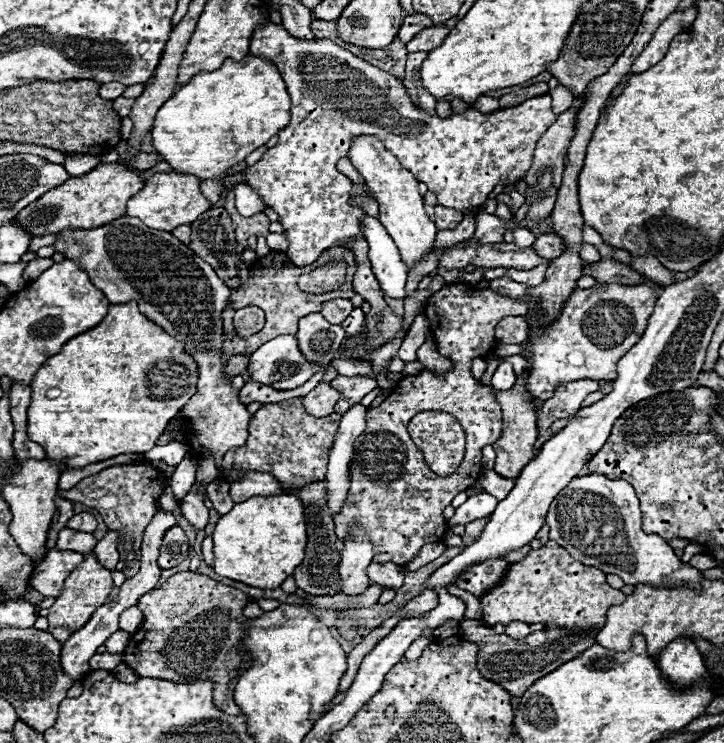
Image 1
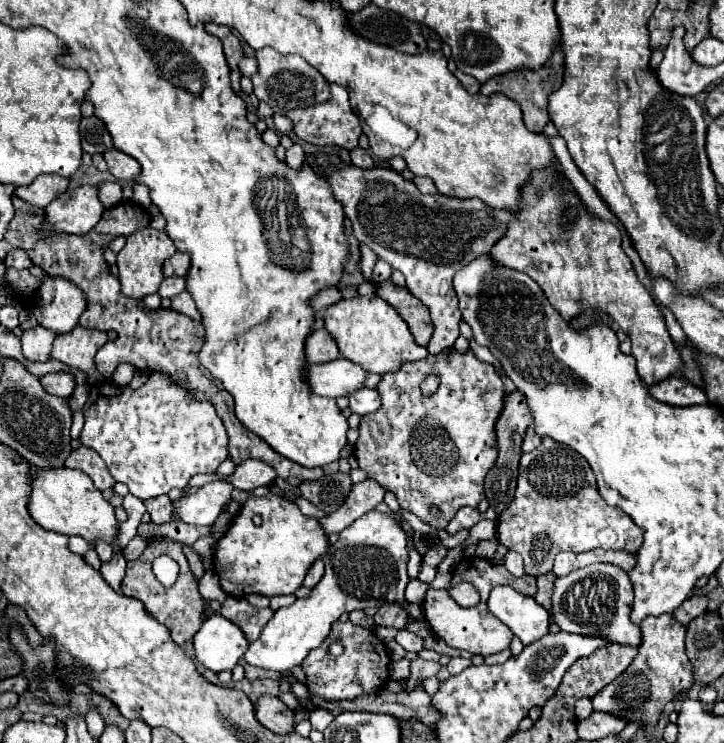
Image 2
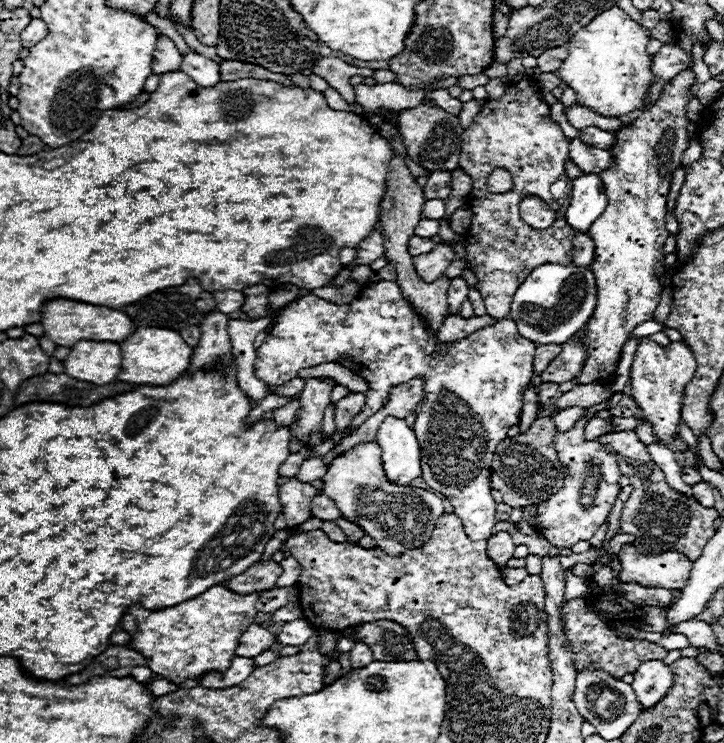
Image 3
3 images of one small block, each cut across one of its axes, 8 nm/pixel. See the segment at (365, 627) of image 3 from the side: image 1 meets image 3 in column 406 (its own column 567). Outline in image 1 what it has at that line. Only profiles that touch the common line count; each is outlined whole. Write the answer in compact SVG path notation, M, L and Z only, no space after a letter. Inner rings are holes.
M462 620L460 636L478 644L478 670L482 672L482 676L500 684L514 698L520 698L522 692L526 692L526 688L534 684L534 680L550 674L554 668L562 666L566 660L572 660L574 656L580 656L584 650L588 650L594 644L592 632L572 634L562 628L532 632L526 638L514 640L506 634L498 634L482 620Z

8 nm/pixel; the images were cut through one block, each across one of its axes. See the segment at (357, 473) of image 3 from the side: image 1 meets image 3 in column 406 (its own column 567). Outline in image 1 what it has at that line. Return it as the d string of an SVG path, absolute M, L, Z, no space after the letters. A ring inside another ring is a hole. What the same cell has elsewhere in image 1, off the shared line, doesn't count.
M588 474L584 478L574 478L562 492L564 498L556 498L550 504L550 512L546 514L546 522L550 524L550 538L556 540L562 548L566 548L570 552L570 556L574 556L578 562L586 564L586 566L594 566L600 568L604 574L616 574L620 576L626 584L688 584L692 588L698 588L702 574L688 566L682 564L680 558L674 554L674 550L670 548L670 544L666 540L662 540L658 534L644 534L642 526L640 526L640 506L638 506L638 496L634 492L634 488L626 482L626 480L610 480L602 474Z

